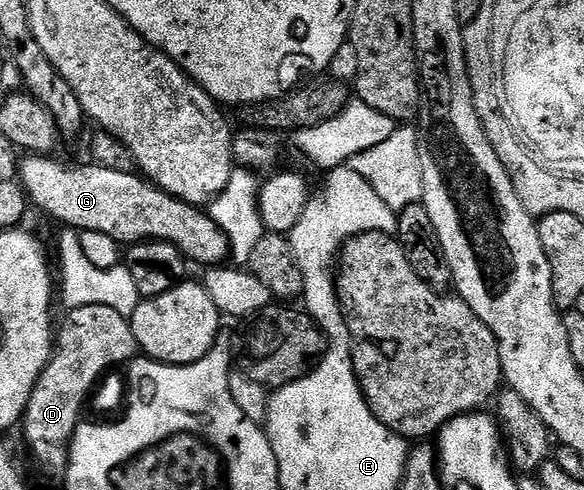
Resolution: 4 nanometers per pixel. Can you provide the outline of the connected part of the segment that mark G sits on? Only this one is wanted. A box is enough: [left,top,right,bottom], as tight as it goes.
[17,155,233,267]

